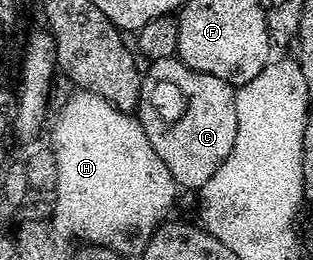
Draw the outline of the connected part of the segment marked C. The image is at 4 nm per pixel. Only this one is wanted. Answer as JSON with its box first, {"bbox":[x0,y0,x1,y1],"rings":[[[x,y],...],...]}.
{"bbox":[138,56,238,191],"rings":[[[179,56],[158,59],[147,67],[140,79],[138,120],[142,131],[177,186],[198,191],[234,147],[234,135],[238,135],[236,89],[214,75],[194,71]]]}

